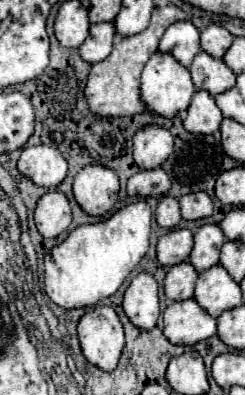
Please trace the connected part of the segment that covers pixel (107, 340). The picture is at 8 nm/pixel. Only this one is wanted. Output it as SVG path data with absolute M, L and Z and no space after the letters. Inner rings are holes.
M94 307L78 321L84 357L102 371L114 371L124 347L124 329L114 307Z

